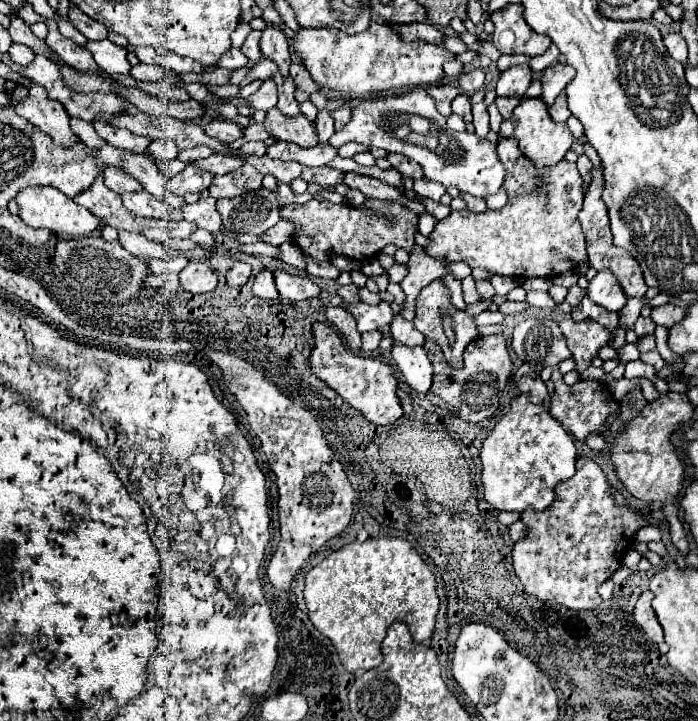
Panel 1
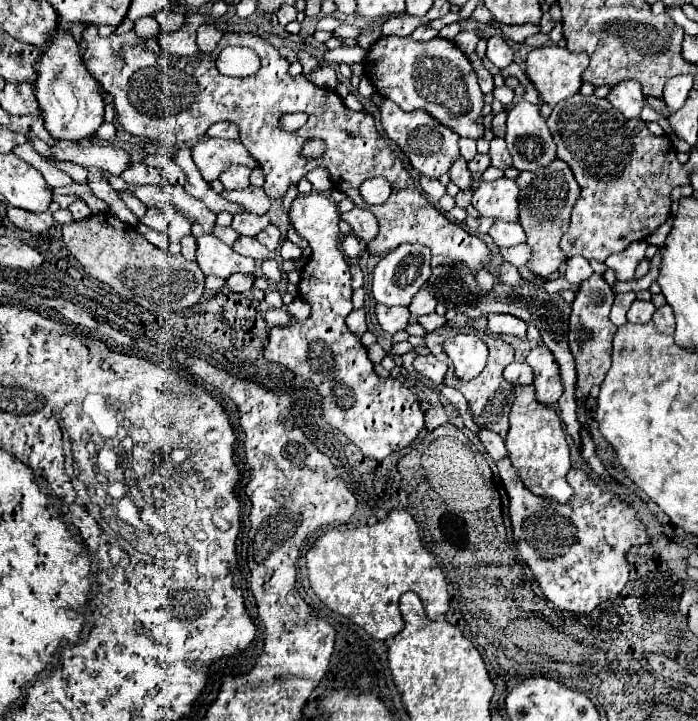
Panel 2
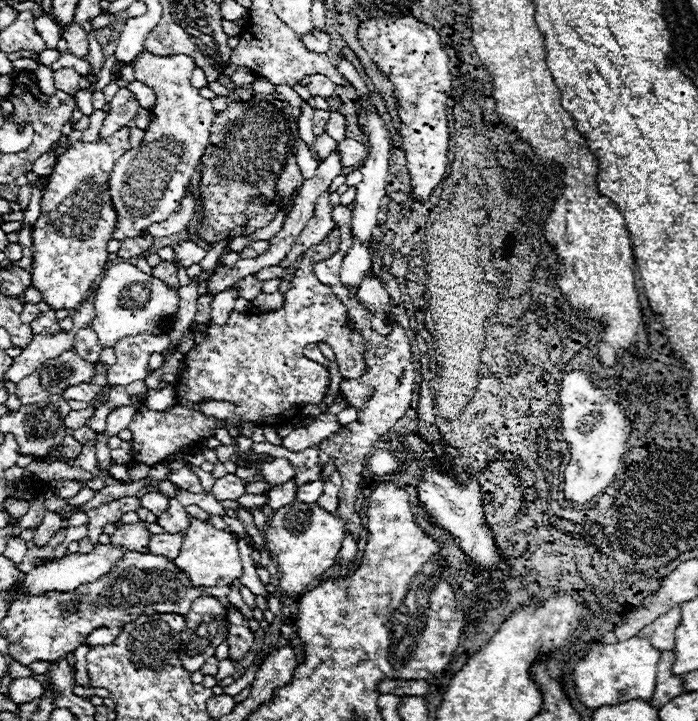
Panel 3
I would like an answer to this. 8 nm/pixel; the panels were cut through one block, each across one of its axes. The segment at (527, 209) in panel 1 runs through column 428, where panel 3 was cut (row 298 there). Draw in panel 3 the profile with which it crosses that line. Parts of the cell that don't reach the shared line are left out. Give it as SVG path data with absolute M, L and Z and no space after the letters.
M246 276L246 280L240 280L238 284L234 284L234 288L238 292L238 298L252 302L262 292L262 282L256 276Z

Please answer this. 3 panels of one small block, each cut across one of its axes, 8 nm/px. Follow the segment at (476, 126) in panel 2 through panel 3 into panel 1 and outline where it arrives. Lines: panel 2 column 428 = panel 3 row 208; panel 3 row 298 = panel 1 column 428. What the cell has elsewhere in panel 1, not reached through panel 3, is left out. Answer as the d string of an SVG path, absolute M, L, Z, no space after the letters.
M374 22L362 34L344 34L336 28L300 28L292 38L292 48L316 84L350 98L370 94L400 94L416 86L442 84L442 64L456 56L428 42L402 42L384 22Z

